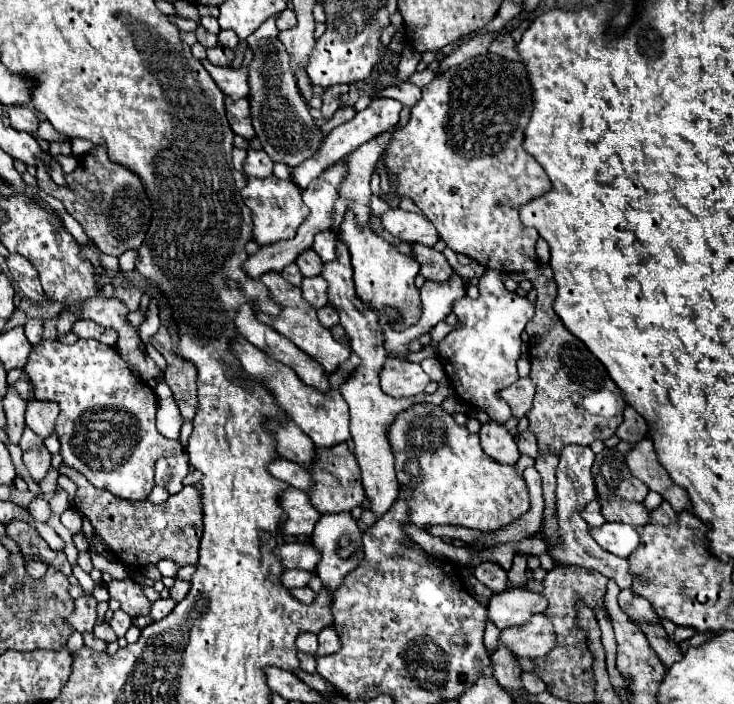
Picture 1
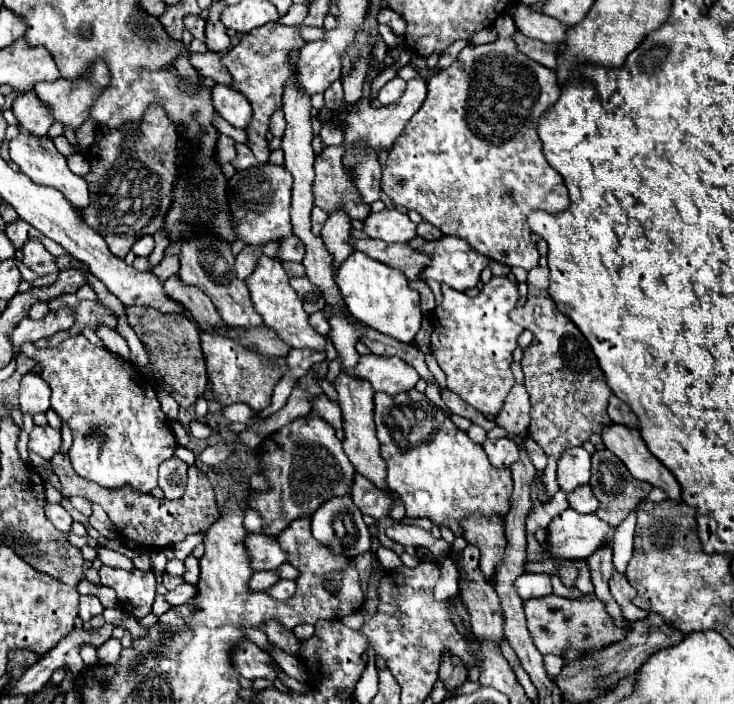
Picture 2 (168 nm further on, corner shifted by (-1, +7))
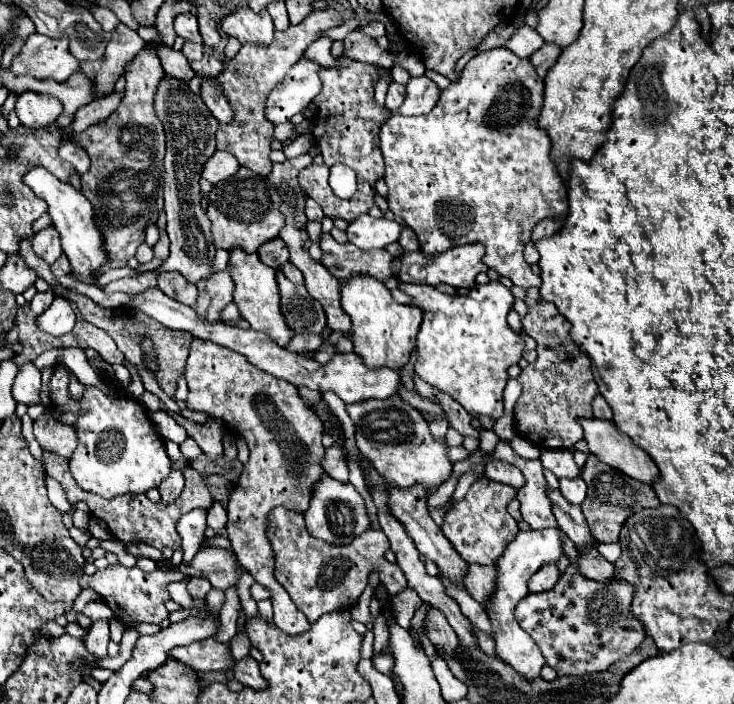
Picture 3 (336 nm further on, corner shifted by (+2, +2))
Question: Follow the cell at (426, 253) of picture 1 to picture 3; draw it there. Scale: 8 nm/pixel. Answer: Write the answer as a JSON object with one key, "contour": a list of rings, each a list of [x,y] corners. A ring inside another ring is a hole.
{"contour":[[[321,234],[319,248],[323,252],[321,264],[339,280],[351,274],[367,274],[377,280],[387,280],[391,276],[393,256],[387,250],[359,250],[349,242],[335,242],[331,234]]]}

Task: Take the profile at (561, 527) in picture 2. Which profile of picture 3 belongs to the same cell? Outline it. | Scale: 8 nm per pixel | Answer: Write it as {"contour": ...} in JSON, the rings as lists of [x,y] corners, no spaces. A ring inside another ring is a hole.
{"contour":[[[549,528],[549,530],[529,530],[529,532],[519,532],[515,540],[505,548],[505,554],[495,562],[497,568],[497,586],[491,598],[485,602],[487,616],[491,618],[491,628],[495,630],[493,640],[495,640],[495,654],[499,660],[503,660],[507,666],[511,666],[517,674],[521,674],[527,680],[539,678],[541,666],[545,664],[543,654],[535,646],[533,638],[527,636],[521,626],[515,622],[513,610],[515,604],[529,594],[527,582],[529,578],[541,568],[541,564],[547,562],[557,562],[563,556],[561,548],[561,538],[559,538],[559,528]]]}

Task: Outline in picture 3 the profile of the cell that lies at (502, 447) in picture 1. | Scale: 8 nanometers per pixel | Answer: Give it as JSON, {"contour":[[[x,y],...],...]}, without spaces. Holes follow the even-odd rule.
{"contour":[[[491,460],[485,464],[485,476],[489,480],[495,480],[495,482],[501,482],[501,484],[509,484],[509,486],[515,486],[517,490],[525,484],[525,478],[521,474],[519,468],[507,464],[507,462],[501,462],[501,460]]]}

